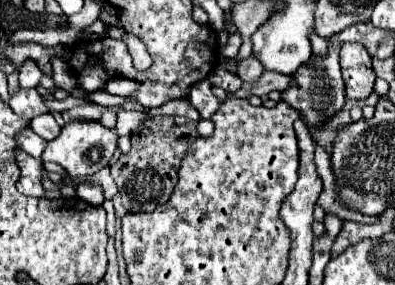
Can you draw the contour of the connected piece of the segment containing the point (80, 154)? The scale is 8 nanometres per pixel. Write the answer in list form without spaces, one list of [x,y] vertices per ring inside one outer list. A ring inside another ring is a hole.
[[[72,121],[60,131],[60,135],[56,139],[48,141],[48,145],[42,153],[42,161],[54,161],[66,171],[66,183],[60,189],[62,197],[76,195],[76,187],[74,187],[72,179],[92,175],[108,165],[108,161],[116,149],[116,141],[118,141],[116,129],[106,129],[106,127],[102,127],[100,121]]]

